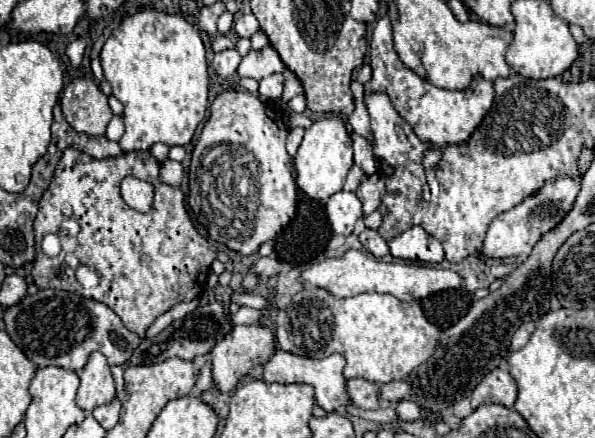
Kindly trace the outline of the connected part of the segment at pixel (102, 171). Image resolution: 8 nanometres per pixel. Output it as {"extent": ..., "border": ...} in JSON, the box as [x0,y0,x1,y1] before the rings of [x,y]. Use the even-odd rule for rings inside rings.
{"extent":[31,147,217,339],"border":[[[67,147],[55,169],[49,189],[43,193],[43,197],[39,201],[39,213],[37,213],[35,225],[33,225],[35,227],[35,265],[33,265],[31,275],[33,275],[35,285],[41,289],[55,287],[55,289],[71,291],[85,299],[95,299],[99,303],[105,303],[121,317],[125,327],[129,331],[133,331],[135,335],[139,335],[141,339],[145,339],[145,331],[161,313],[165,313],[167,309],[171,309],[177,303],[193,301],[205,291],[211,263],[217,257],[215,247],[207,239],[203,239],[199,235],[199,231],[195,229],[195,225],[191,223],[187,207],[185,207],[185,193],[181,191],[181,187],[171,187],[171,185],[163,183],[159,179],[159,167],[161,167],[161,163],[149,151],[131,151],[131,153],[125,153],[119,157],[109,157],[109,159],[97,161],[97,159],[91,159],[89,155],[81,153],[75,147]],[[129,175],[137,177],[141,181],[147,181],[155,187],[153,207],[147,213],[139,213],[139,211],[131,209],[121,197],[119,185]],[[65,217],[77,219],[81,225],[81,231],[77,237],[61,237],[61,253],[57,257],[47,257],[41,249],[41,241],[47,233],[57,233],[57,229]],[[67,253],[73,253],[79,259],[79,263],[93,265],[97,269],[97,273],[99,273],[97,287],[85,289],[75,279],[73,269],[65,263]]]}

